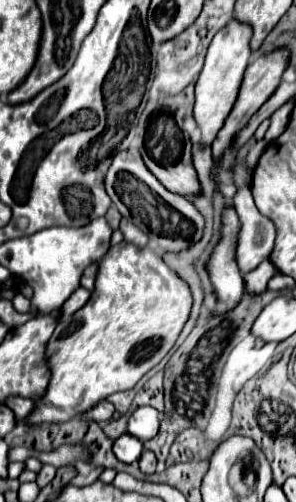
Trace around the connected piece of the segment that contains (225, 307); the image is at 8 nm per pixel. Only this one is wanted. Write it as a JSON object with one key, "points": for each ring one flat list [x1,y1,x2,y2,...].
{"points":[[226,208,222,216,222,240,214,248,214,254,208,262,210,280,214,284,214,292,218,296,218,304,214,312,228,312,244,292,244,280,234,260,234,244,238,234,238,218,234,208]]}

